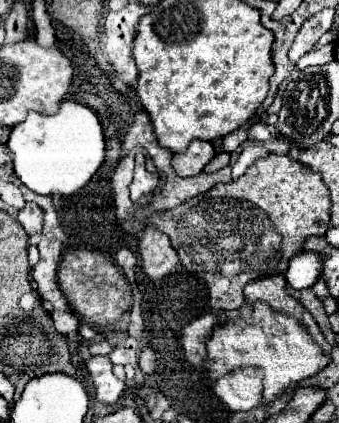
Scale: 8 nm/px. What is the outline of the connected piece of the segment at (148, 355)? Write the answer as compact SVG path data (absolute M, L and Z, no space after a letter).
M144 347L142 353L140 353L138 363L140 363L140 369L142 369L144 375L152 375L154 369L156 369L156 355L154 355L154 351L150 347Z

